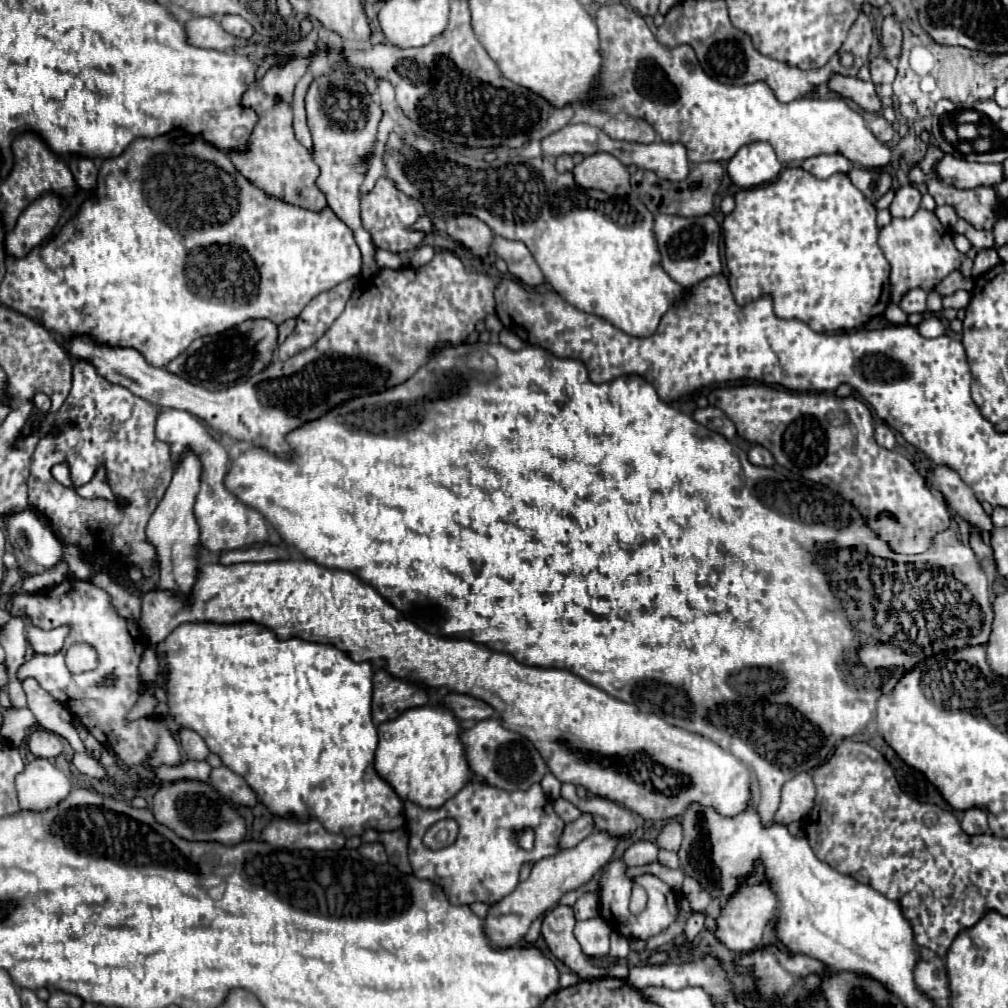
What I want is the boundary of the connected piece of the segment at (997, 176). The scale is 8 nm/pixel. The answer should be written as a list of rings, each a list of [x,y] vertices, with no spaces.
[[[943,155],[935,167],[935,175],[957,189],[975,189],[979,185],[995,187],[1003,181],[1003,167],[999,163],[969,163],[953,155]]]

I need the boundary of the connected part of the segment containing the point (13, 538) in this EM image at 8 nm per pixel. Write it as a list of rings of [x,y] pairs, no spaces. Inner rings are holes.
[[[31,507],[11,513],[5,525],[7,541],[35,565],[53,569],[63,561],[61,541],[55,539],[53,531],[49,531],[49,525],[45,525]]]

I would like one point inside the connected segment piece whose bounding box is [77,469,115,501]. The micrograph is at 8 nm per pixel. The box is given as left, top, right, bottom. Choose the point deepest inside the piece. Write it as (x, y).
(98, 487)

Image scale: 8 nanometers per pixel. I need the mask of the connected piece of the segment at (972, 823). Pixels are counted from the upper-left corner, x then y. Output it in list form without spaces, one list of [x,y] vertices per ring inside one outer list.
[[[973,807],[973,809],[967,809],[961,817],[961,827],[965,833],[969,835],[979,835],[979,833],[989,833],[989,827],[987,827],[987,813],[979,807]]]

